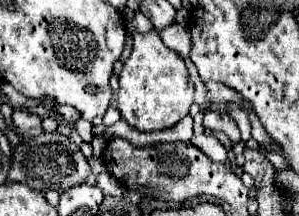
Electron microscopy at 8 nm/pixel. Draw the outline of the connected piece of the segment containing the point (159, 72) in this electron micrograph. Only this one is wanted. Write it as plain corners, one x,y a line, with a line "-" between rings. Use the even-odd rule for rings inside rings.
156,31
148,35
134,33
134,47
120,71
120,89
116,103
122,119
138,131
160,131
174,127
188,115
194,103
194,85
188,79
188,71
180,55
168,49

